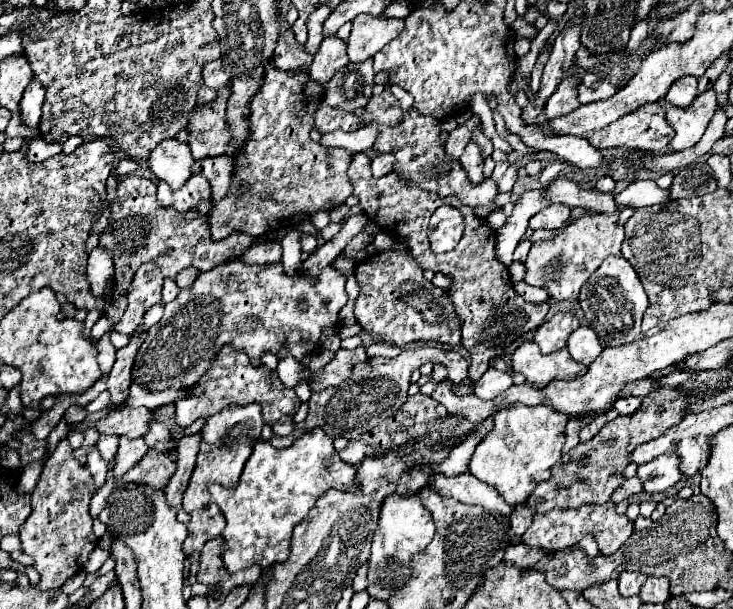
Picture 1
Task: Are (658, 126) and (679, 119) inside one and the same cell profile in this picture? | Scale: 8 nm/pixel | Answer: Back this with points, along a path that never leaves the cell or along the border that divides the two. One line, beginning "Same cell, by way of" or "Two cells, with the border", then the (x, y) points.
Two cells, with the border (663, 100), (667, 122), (675, 129), (675, 137), (669, 142), (668, 148)

